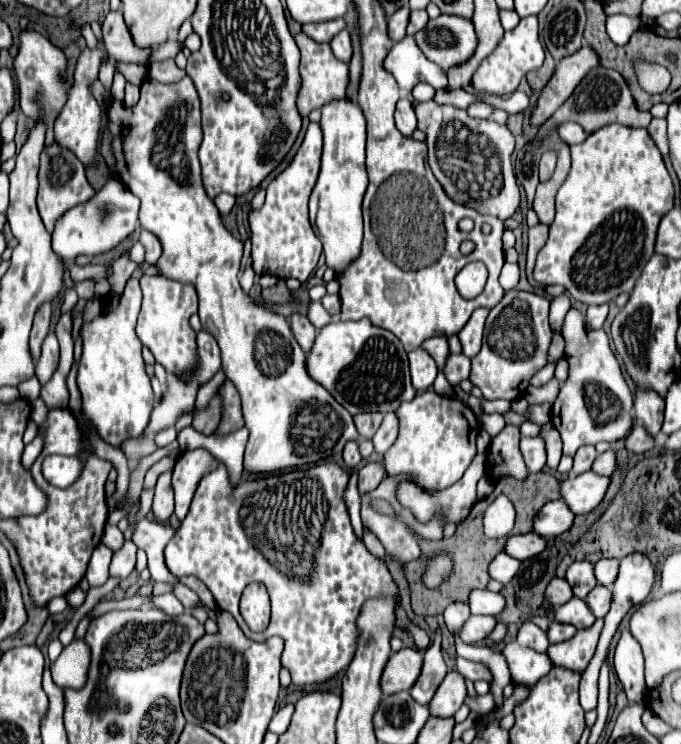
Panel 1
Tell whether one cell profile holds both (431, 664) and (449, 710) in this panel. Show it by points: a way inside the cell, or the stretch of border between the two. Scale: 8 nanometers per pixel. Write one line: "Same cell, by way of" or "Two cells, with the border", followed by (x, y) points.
Two cells, with the border (427, 706), (432, 701), (438, 686), (440, 686), (442, 680), (449, 672)

